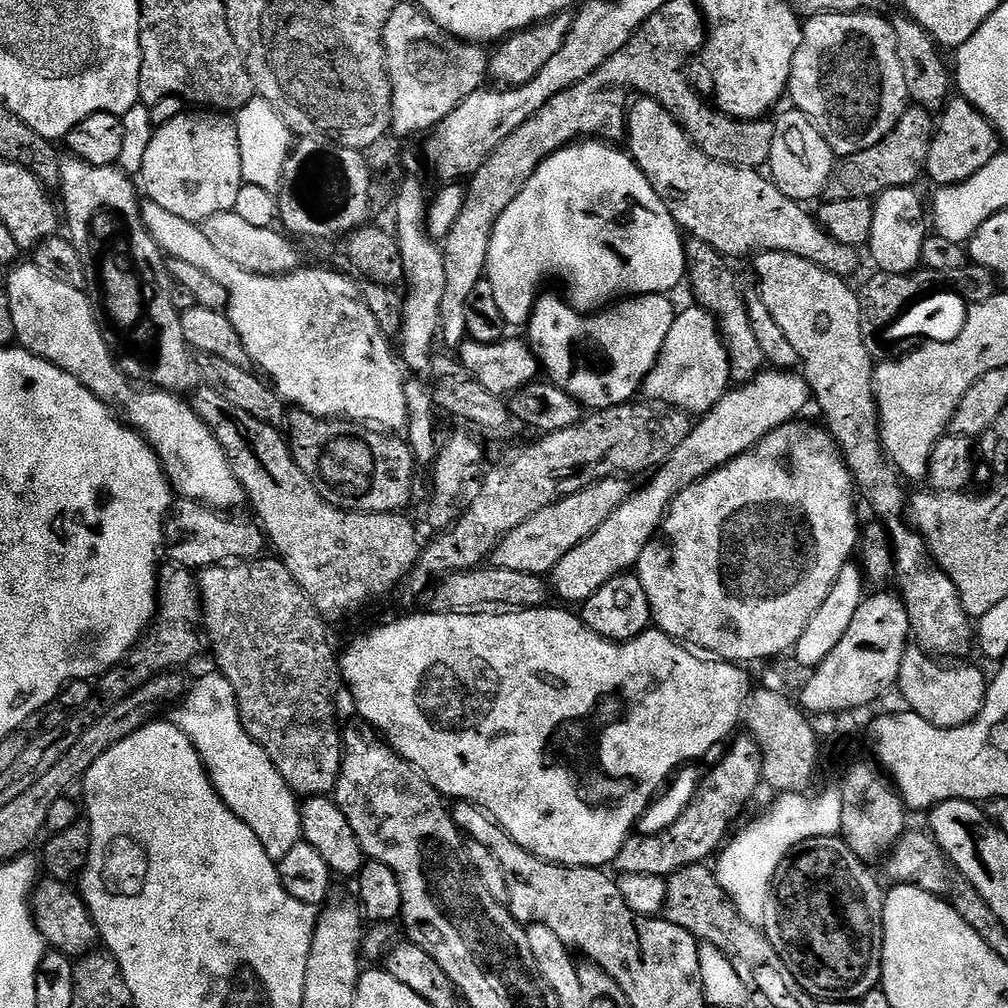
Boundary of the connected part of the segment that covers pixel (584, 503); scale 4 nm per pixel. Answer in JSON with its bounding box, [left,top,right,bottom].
[490,478,634,576]

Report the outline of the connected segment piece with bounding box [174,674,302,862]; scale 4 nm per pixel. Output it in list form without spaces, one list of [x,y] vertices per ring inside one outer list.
[[[219,674],[204,676],[197,684],[193,683],[189,687],[184,699],[178,705],[178,711],[180,713],[174,717],[174,723],[182,730],[182,734],[186,734],[186,738],[190,738],[190,742],[198,750],[216,793],[224,799],[226,806],[235,816],[242,818],[242,822],[246,822],[246,826],[250,826],[250,830],[258,834],[258,842],[262,842],[266,854],[270,854],[272,860],[279,862],[282,858],[286,858],[286,854],[290,854],[290,850],[294,850],[294,846],[302,840],[301,805],[288,788],[282,774],[278,774],[274,762],[270,762],[270,758],[262,750],[262,746],[255,744],[250,734],[246,734],[238,714],[234,686],[230,686],[230,682],[226,682],[226,678]]]

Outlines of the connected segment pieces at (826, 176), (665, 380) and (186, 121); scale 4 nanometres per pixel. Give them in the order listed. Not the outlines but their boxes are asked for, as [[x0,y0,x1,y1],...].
[[766,110,838,202],[642,307,732,414],[138,110,245,222]]

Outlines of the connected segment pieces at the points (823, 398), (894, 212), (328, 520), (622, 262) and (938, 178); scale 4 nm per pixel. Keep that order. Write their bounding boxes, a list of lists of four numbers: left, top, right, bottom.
[[755,252,974,662],[866,187,926,275],[191,386,422,621],[486,142,686,325],[926,99,1002,186]]

